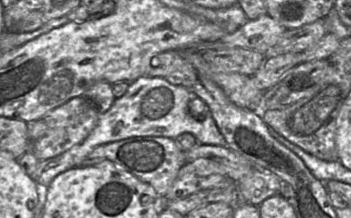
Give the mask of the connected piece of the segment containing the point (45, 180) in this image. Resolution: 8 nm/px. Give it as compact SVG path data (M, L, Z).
M141 76L129 83L125 94L116 98L108 111L100 114L97 125L81 143L58 156L39 161L31 177L37 184L48 187L60 173L81 166L86 156L97 146L131 137L157 136L175 139L182 133L191 133L200 144L227 146L208 106L199 114L198 119L190 115L188 103L193 96L195 94L190 89L173 85L164 77Z

